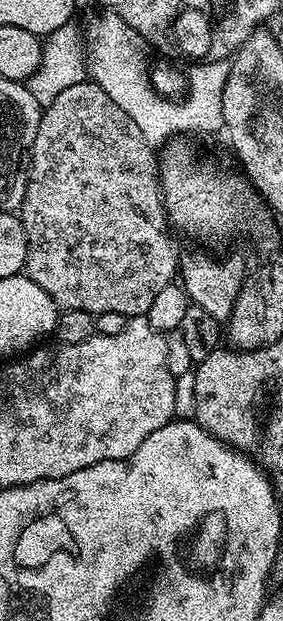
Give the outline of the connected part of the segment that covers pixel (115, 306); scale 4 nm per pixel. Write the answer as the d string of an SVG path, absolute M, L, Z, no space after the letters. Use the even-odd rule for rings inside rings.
M91 79L75 83L62 91L49 105L43 106L38 131L34 135L32 160L28 162L26 195L24 202L20 204L18 216L26 231L28 244L24 264L26 276L38 287L42 287L61 310L86 311L93 315L117 313L120 319L144 317L147 309L155 303L156 296L163 291L164 285L170 284L172 277L174 281L177 276L178 252L172 246L173 234L169 232L168 212L164 210L157 150L144 138L142 131L138 131L138 123L134 123L134 119L130 119L130 115L126 115L126 111L122 111L122 107L118 107L118 103L114 103L114 99L110 99L110 95L106 95L106 91L102 91L102 87L95 85Z

